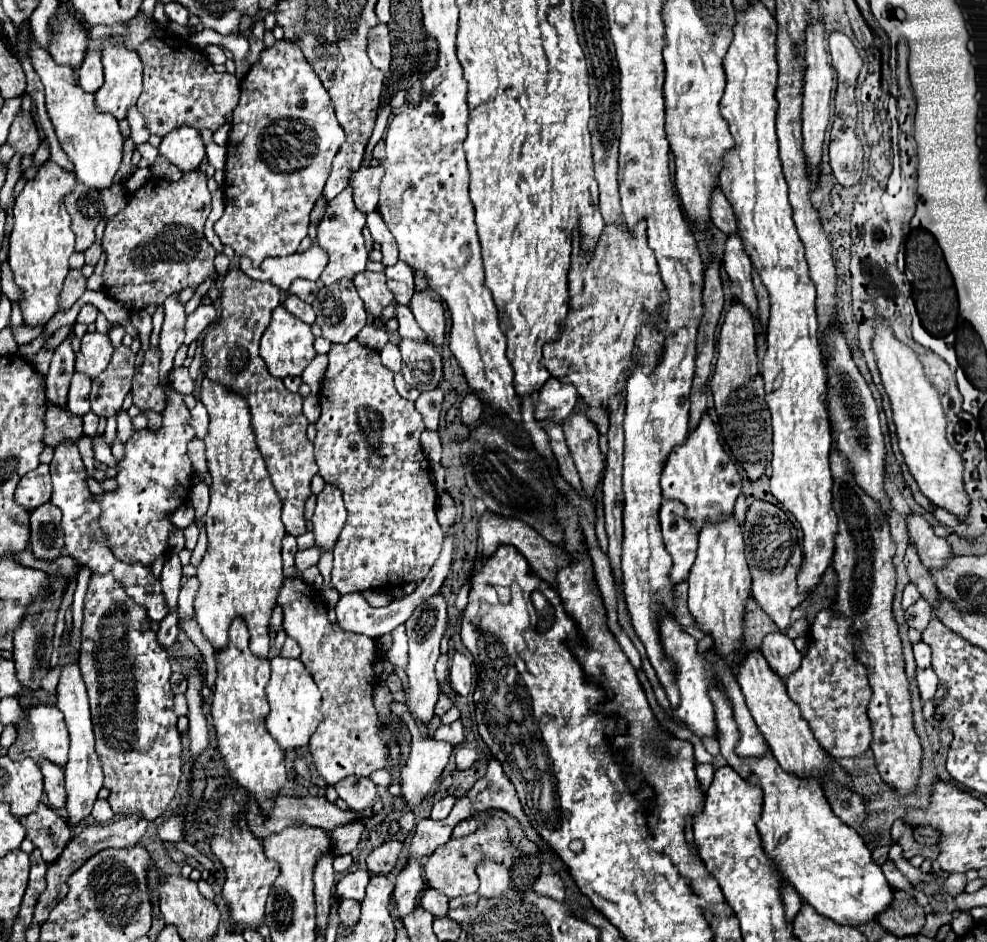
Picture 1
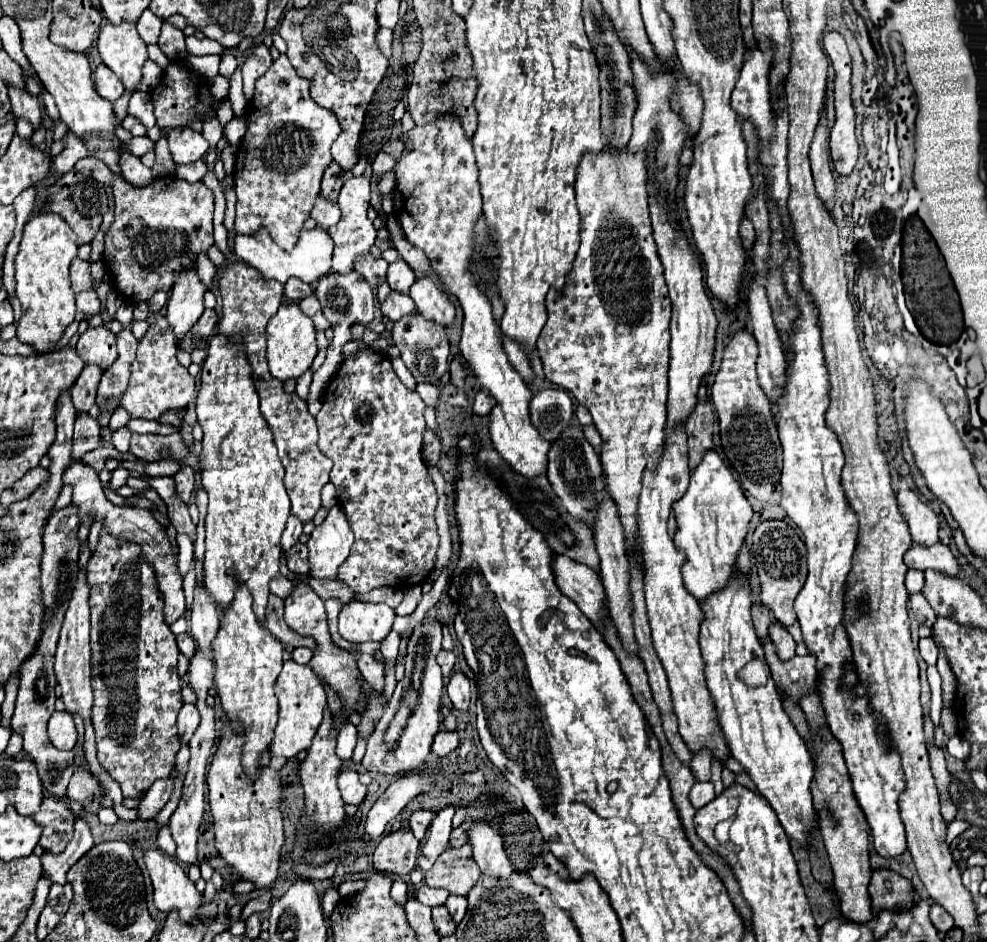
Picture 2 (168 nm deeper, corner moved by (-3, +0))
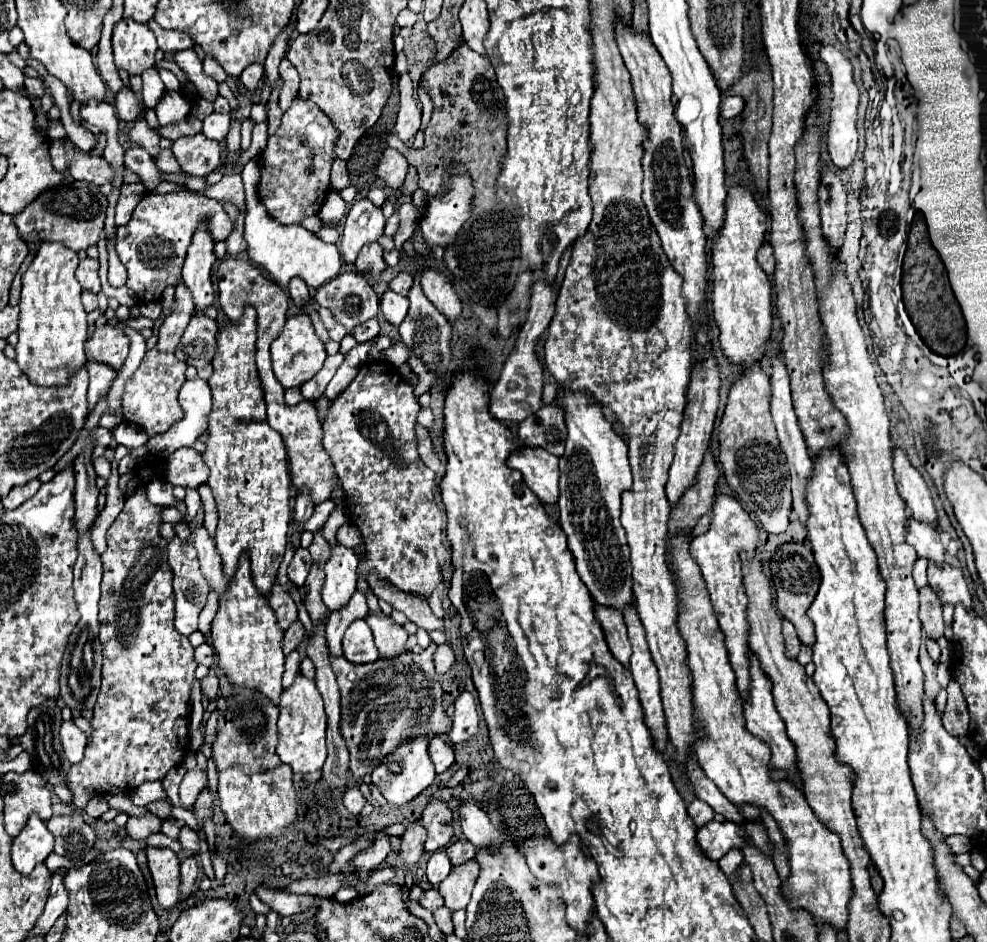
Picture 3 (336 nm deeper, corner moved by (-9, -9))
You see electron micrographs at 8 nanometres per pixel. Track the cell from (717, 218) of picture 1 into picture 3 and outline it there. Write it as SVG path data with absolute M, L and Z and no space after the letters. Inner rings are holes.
M763 242L759 252L757 252L757 262L759 266L767 272L767 274L773 274L773 268L775 268L775 260L773 260L773 248L769 242Z

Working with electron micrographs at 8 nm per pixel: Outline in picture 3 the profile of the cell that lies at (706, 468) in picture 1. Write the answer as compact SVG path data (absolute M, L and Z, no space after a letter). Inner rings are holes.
M717 492L713 498L709 530L703 536L697 536L691 540L691 554L697 560L703 580L707 584L713 612L717 616L721 632L725 634L725 648L729 652L729 662L737 676L737 688L743 698L747 696L747 686L749 686L749 664L747 664L747 652L749 652L747 630L749 630L749 626L745 620L747 596L745 596L739 556L741 556L741 552L745 552L747 556L755 556L757 538L759 538L759 526L743 510L743 506L733 496Z

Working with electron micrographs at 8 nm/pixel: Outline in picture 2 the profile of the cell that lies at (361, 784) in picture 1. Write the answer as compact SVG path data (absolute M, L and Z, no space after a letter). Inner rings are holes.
M343 769L337 785L339 785L341 797L343 797L345 803L361 805L361 801L365 799L365 785L359 781L355 769Z

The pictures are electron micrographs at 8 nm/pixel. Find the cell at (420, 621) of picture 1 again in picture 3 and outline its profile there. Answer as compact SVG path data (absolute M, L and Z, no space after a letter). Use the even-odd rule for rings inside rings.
M419 738L419 740L407 740L395 752L387 754L381 764L371 772L371 782L379 788L383 798L391 804L407 804L411 802L419 792L423 792L427 786L433 784L435 780L435 768L431 764L431 756L427 752L429 738Z

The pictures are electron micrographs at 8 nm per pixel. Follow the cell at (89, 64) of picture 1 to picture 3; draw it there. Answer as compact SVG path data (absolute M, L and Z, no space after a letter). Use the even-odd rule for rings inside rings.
M123 86L117 94L115 94L115 108L121 120L125 122L133 122L139 116L139 104L131 92L131 88Z

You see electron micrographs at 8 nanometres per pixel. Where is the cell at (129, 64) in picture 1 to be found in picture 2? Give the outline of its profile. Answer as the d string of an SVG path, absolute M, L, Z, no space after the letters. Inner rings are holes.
M107 23L99 33L97 47L103 63L123 81L127 91L135 93L141 67L147 61L147 43L139 37L135 23Z

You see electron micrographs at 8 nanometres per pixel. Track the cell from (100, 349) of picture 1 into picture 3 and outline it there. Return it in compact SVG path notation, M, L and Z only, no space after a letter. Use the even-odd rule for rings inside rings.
M115 326L97 328L95 334L85 342L85 354L89 362L101 362L119 370L129 352L129 338Z

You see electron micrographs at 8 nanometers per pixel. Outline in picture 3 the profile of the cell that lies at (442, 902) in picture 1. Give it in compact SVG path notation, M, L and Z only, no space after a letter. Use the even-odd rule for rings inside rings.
M427 890L425 894L423 894L423 898L421 898L421 902L419 902L425 910L429 910L429 912L435 912L437 908L441 908L443 906L443 896L437 892L437 890Z

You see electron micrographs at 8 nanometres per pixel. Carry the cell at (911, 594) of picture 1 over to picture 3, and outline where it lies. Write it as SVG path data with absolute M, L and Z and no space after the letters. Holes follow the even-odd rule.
M919 558L919 560L915 562L915 568L913 568L913 578L915 578L915 586L917 586L917 588L927 586L927 560Z

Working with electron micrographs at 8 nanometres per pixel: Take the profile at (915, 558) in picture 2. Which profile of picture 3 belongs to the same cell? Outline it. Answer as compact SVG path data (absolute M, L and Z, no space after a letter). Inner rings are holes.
M911 518L907 528L909 528L907 542L915 548L919 558L925 558L933 564L945 564L945 548L939 540L939 532L933 526Z

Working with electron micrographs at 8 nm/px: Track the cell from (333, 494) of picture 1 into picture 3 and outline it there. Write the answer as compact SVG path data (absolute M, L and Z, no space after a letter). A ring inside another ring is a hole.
M341 544L331 546L331 556L325 562L323 580L323 602L329 610L339 610L349 602L357 590L357 562L359 556Z

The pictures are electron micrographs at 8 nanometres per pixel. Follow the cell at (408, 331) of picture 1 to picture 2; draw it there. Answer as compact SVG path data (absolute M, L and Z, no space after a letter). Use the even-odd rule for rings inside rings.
M391 291L389 297L381 303L381 313L391 321L401 319L405 315L413 315L413 311L417 311L413 299L409 295L403 295L397 291Z

